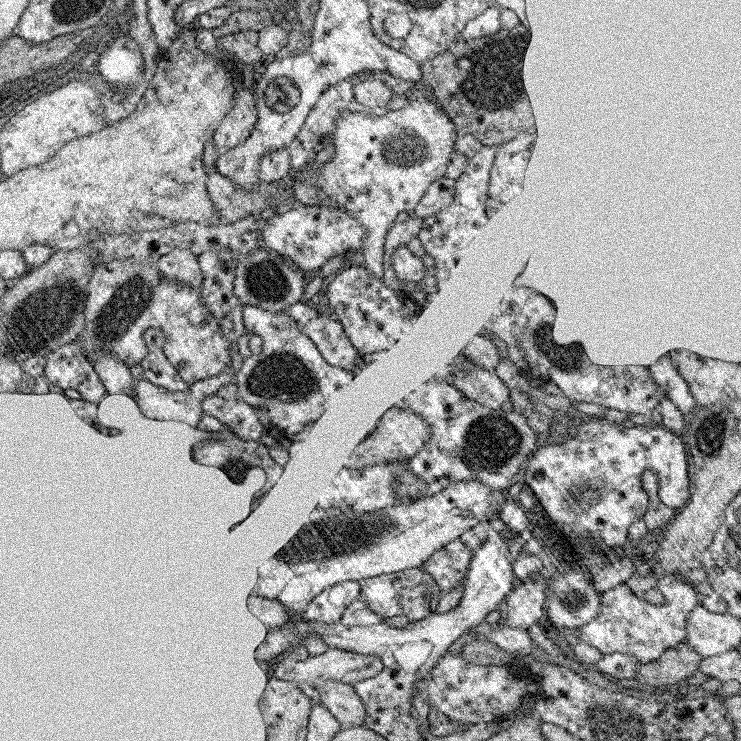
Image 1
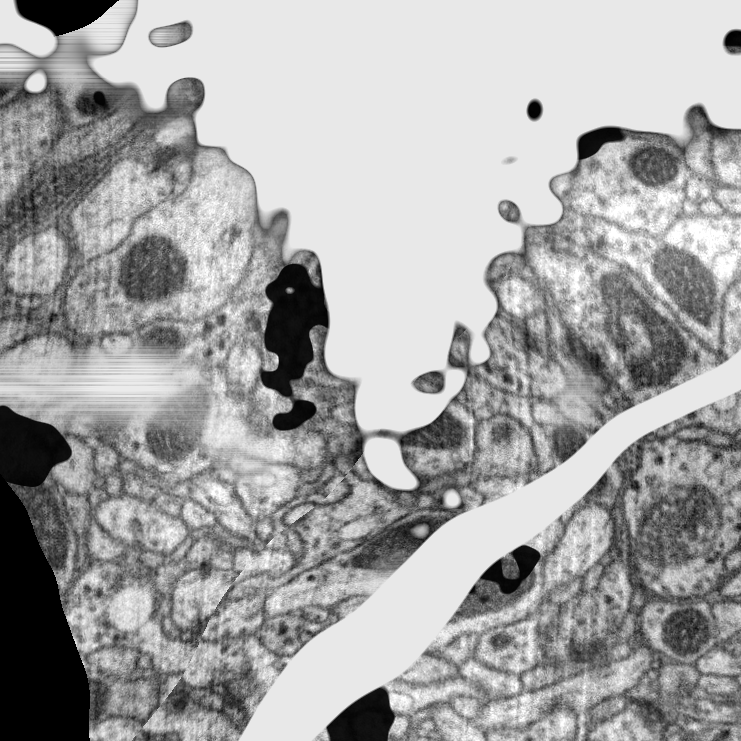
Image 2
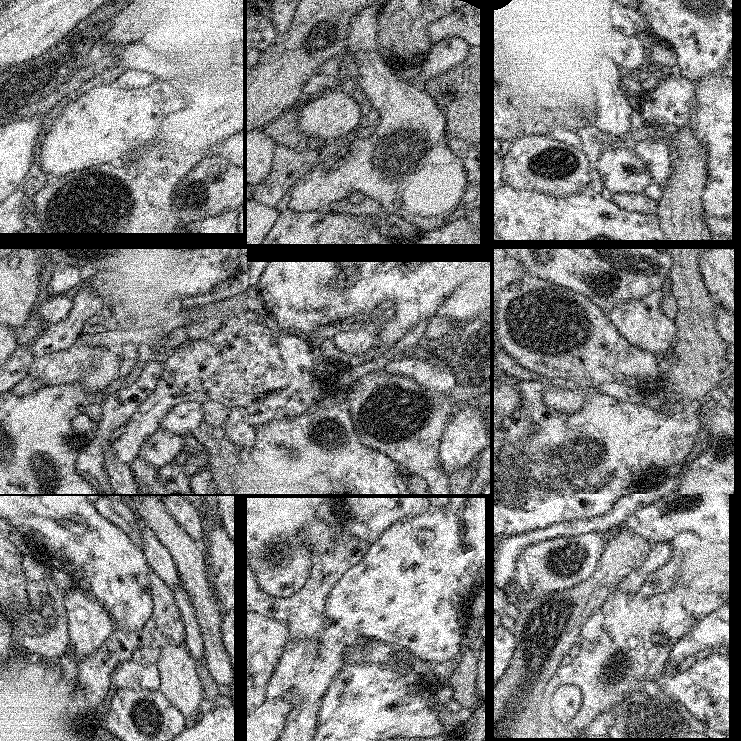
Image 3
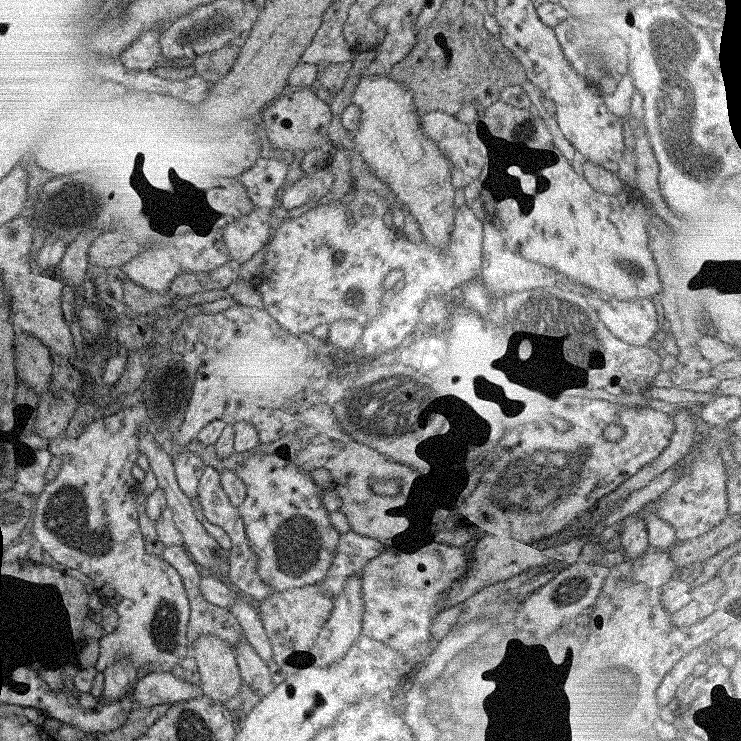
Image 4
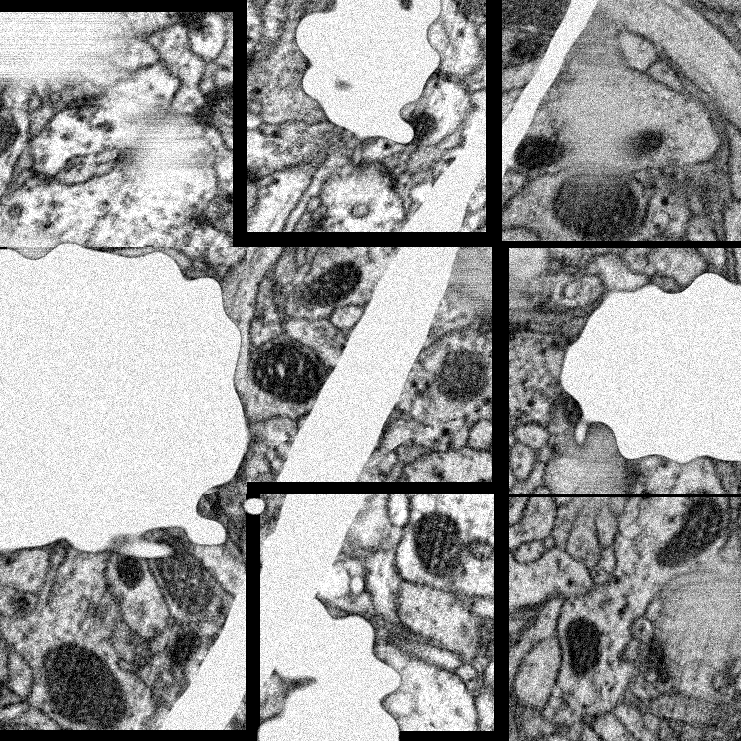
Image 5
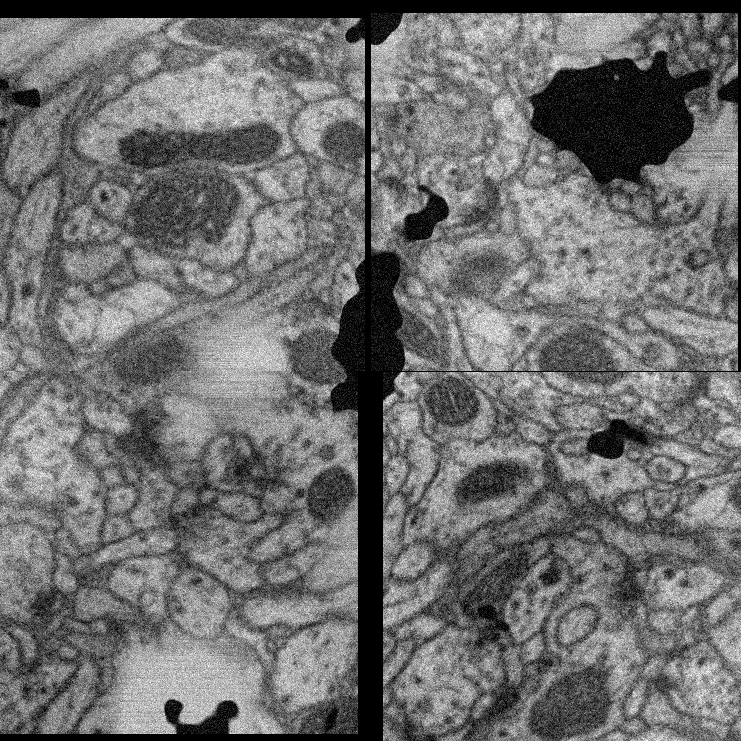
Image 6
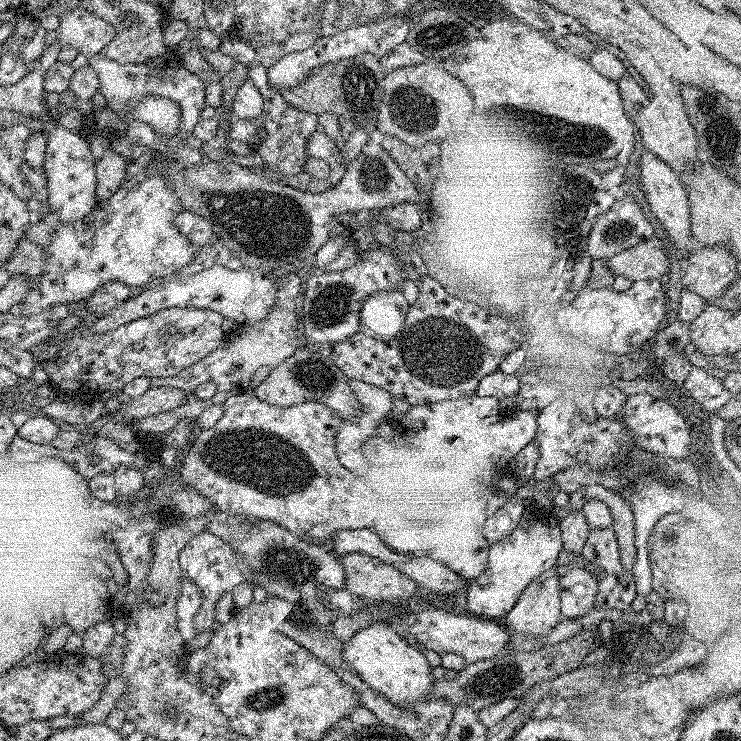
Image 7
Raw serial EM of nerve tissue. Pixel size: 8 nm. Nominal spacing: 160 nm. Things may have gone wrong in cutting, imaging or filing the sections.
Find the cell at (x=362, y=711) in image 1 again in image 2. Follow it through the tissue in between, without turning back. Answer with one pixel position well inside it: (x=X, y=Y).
(x=461, y=732)

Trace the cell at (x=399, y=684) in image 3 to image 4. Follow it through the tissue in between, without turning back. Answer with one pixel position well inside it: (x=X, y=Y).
(x=370, y=727)

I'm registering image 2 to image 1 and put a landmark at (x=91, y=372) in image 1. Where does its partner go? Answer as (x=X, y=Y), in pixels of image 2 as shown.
(x=171, y=466)

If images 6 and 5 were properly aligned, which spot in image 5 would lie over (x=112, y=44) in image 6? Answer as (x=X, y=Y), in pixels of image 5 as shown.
(x=676, y=44)

